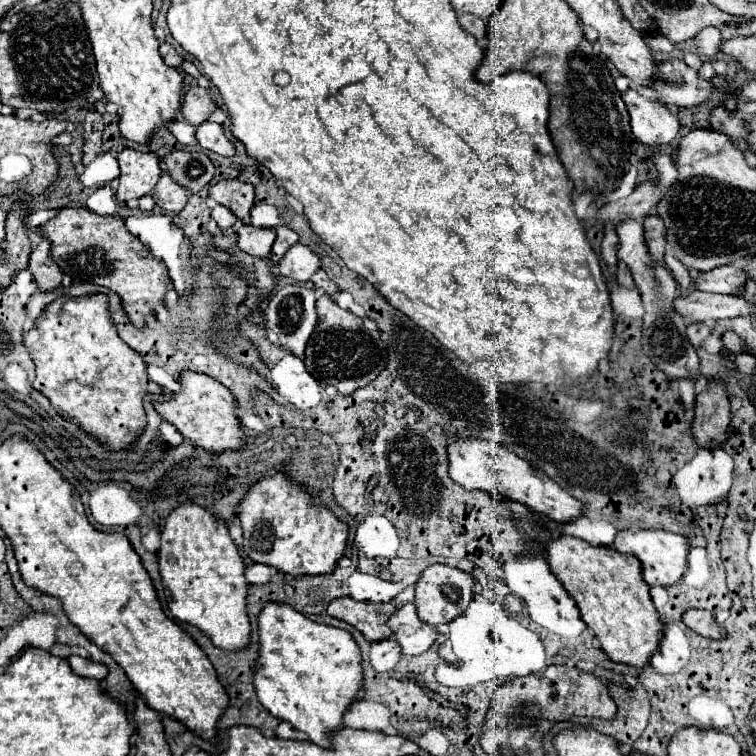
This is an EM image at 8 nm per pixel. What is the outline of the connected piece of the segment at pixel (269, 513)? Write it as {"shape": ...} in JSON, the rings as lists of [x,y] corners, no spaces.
{"shape":[[[274,474],[268,478],[262,478],[256,482],[248,496],[240,504],[240,514],[238,514],[242,528],[244,528],[244,542],[242,548],[248,554],[250,560],[266,566],[274,566],[276,570],[292,576],[322,576],[322,574],[332,574],[336,568],[336,562],[344,556],[346,550],[346,538],[348,538],[348,526],[340,522],[332,510],[324,506],[316,506],[314,498],[296,486],[296,482],[288,482],[284,474]]]}

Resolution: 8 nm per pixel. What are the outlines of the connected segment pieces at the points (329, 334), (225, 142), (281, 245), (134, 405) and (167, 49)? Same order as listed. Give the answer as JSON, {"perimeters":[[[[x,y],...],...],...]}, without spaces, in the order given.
{"perimeters":[[[[328,294],[316,302],[316,310],[320,322],[306,346],[306,368],[322,386],[334,386],[344,396],[368,386],[386,366],[386,348],[380,340],[380,332],[368,332],[358,316],[342,310]]],[[[204,122],[196,132],[198,144],[210,152],[216,152],[220,156],[234,156],[234,144],[226,138],[224,128],[216,122]]],[[[278,226],[276,228],[276,242],[274,242],[274,248],[272,248],[272,260],[278,262],[282,258],[282,254],[294,246],[298,242],[298,234],[294,230],[290,230],[288,226]]],[[[104,294],[66,298],[60,296],[44,308],[34,328],[24,334],[24,344],[36,364],[34,388],[44,394],[52,408],[66,420],[80,424],[80,428],[94,436],[108,450],[130,450],[146,428],[146,412],[142,400],[146,394],[162,394],[162,388],[152,382],[146,374],[146,364],[142,356],[120,340],[116,326],[108,318],[108,298]]],[[[162,42],[162,44],[160,44],[160,54],[162,54],[164,62],[166,62],[168,66],[172,66],[172,68],[180,68],[180,64],[184,62],[184,58],[182,58],[168,42]]]]}

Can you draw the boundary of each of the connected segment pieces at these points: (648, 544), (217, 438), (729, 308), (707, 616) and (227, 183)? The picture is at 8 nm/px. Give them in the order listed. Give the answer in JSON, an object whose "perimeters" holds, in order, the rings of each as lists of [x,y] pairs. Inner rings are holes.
{"perimeters":[[[[622,530],[614,540],[614,550],[632,554],[642,562],[642,576],[648,586],[678,584],[688,568],[688,540],[682,534],[666,530]]],[[[182,372],[180,386],[182,390],[174,394],[174,400],[154,402],[154,408],[166,422],[174,424],[184,438],[188,438],[194,446],[204,448],[206,452],[212,454],[222,454],[226,450],[240,450],[246,444],[236,414],[236,398],[224,384],[204,374]]],[[[692,290],[690,294],[676,298],[672,306],[674,306],[674,312],[678,312],[688,322],[746,316],[754,310],[754,306],[740,296],[712,294],[712,292],[698,292],[698,290]]],[[[686,610],[684,616],[682,616],[682,622],[690,630],[694,630],[696,634],[700,634],[704,638],[720,640],[720,638],[726,636],[726,630],[722,626],[718,626],[712,612],[708,612],[708,610]]],[[[220,180],[210,186],[210,198],[230,208],[244,224],[250,222],[250,208],[254,206],[254,186],[240,180]]]]}

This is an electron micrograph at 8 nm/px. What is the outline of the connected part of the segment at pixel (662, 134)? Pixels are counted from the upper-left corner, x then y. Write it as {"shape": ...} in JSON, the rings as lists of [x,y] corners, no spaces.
{"shape":[[[636,90],[622,94],[626,110],[630,114],[632,134],[646,146],[670,144],[678,134],[678,118],[660,102],[640,96]]]}

